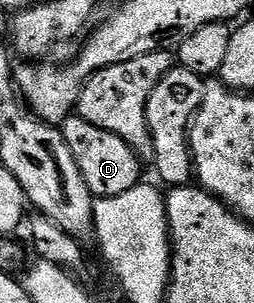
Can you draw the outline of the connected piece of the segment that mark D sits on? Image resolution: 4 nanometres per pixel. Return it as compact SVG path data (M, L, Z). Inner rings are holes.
M75 113L64 120L62 130L66 145L70 145L70 153L74 155L74 161L78 163L78 169L93 196L121 195L134 189L136 184L141 182L141 156L137 155L130 145L126 145L122 137L106 133L106 129L98 129L98 125L90 125L90 121Z

